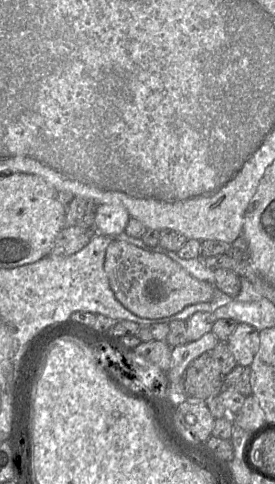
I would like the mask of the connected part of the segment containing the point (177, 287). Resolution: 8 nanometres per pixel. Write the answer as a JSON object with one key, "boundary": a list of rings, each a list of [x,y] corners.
{"boundary":[[[125,241],[109,244],[104,268],[118,301],[131,313],[146,319],[175,315],[189,305],[209,302],[215,295],[212,283],[196,279],[167,255],[148,252]]]}

